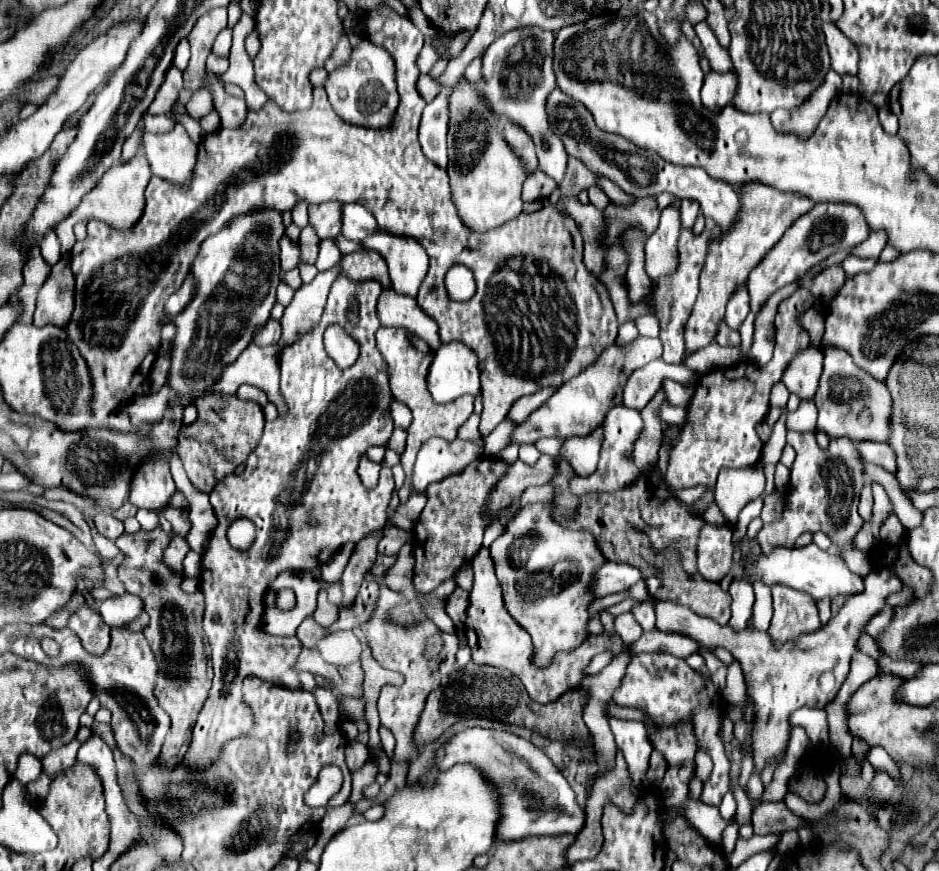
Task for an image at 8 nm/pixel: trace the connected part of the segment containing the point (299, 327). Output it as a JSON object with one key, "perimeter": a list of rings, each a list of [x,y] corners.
{"perimeter":[[[335,264],[331,270],[319,272],[311,284],[301,286],[295,292],[293,302],[285,308],[285,314],[281,318],[281,326],[283,326],[283,336],[279,340],[281,348],[293,344],[297,338],[301,338],[319,322],[327,302],[329,288],[337,280],[339,272],[341,266]]]}

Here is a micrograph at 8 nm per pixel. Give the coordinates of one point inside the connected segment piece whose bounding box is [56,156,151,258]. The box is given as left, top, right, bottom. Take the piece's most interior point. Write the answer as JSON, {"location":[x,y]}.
{"location":[119,200]}

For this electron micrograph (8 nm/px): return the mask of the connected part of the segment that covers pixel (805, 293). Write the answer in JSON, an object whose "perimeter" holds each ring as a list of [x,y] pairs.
{"perimeter":[[[795,290],[779,304],[775,316],[777,344],[775,354],[767,366],[755,366],[753,362],[739,362],[735,368],[721,368],[701,376],[687,408],[687,422],[681,426],[679,440],[669,450],[669,486],[693,488],[709,486],[717,482],[717,474],[723,468],[747,468],[761,458],[763,440],[757,434],[757,424],[765,420],[769,410],[769,394],[773,384],[781,382],[781,376],[791,358],[807,348],[809,336],[797,326],[797,318],[813,304],[809,290]]]}

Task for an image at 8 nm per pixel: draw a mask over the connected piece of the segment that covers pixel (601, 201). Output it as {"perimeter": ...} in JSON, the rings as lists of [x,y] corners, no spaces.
{"perimeter":[[[591,186],[587,192],[589,192],[589,202],[591,202],[595,208],[603,210],[603,208],[609,204],[609,198],[607,198],[597,186]]]}

